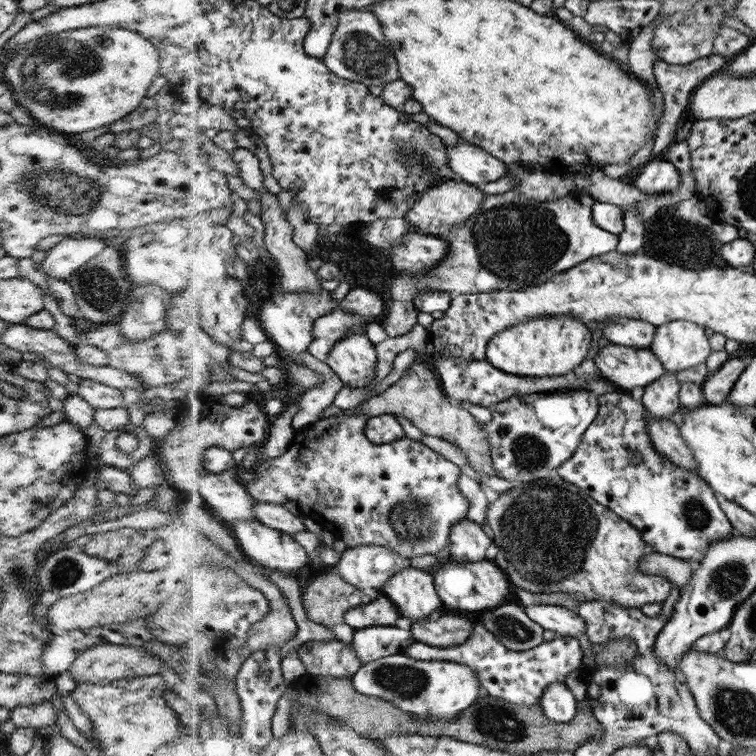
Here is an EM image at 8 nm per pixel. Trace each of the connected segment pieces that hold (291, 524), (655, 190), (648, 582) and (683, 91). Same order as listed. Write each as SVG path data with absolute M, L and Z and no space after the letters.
M259 501L255 509L255 518L270 528L293 535L307 529L303 518L296 516L284 504L271 504L271 502Z
M654 159L646 162L636 176L636 186L646 194L661 195L675 191L681 183L681 174L672 162Z
M552 470L550 476L546 478L539 479L538 481L533 480L524 485L516 484L516 488L499 493L499 497L487 507L485 524L490 526L490 530L492 530L493 534L491 539L498 547L498 553L493 560L508 576L511 576L515 586L522 587L524 590L535 593L570 593L576 595L576 597L580 599L580 602L588 600L613 600L615 603L624 607L638 608L641 608L644 604L653 602L662 604L668 598L668 595L671 594L673 586L671 581L666 579L666 577L660 575L646 575L639 572L639 564L641 560L643 560L647 545L643 539L643 533L634 525L631 525L630 522L624 521L623 518L620 517L618 513L614 513L611 508L606 508L602 504L599 504L599 501L592 499L591 496L586 494L586 491L564 481L556 470Z
M712 54L684 65L673 65L656 58L656 61L653 63L653 73L663 94L664 111L660 118L660 132L656 133L656 140L654 140L654 146L651 151L652 158L672 143L677 122L680 120L684 109L689 106L692 91L695 90L697 85L702 84L706 78L710 78L714 72L726 68L734 60L734 57L733 55Z

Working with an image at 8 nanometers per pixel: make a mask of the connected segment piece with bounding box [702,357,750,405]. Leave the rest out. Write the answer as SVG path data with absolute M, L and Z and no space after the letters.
M734 357L726 360L722 367L703 383L703 394L707 404L722 405L730 397L740 378L746 369L750 358Z

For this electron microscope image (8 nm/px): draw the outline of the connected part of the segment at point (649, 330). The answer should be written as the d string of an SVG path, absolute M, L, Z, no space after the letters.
M620 317L608 322L603 337L612 344L650 349L654 344L655 330L655 324L648 321Z

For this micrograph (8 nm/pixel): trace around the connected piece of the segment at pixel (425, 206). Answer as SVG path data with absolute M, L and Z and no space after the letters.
M458 178L440 179L440 182L428 187L428 191L418 197L407 219L411 222L413 230L442 238L442 235L448 235L452 229L463 226L468 218L481 210L485 198L486 193L475 185L460 181Z

